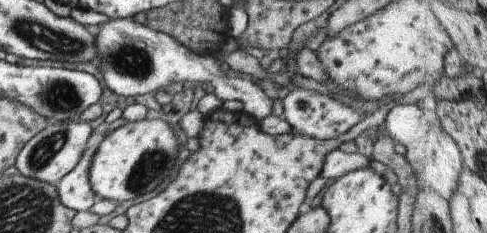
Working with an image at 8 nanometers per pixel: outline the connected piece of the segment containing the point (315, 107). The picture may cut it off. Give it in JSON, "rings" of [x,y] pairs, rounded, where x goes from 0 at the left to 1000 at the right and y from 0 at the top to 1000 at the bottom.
{"rings":[[[598,386],[577,433],[577,455],[581,506],[600,549],[602,571],[657,605],[680,601],[708,575],[741,511],[741,489],[700,446],[692,421],[643,386]]]}

